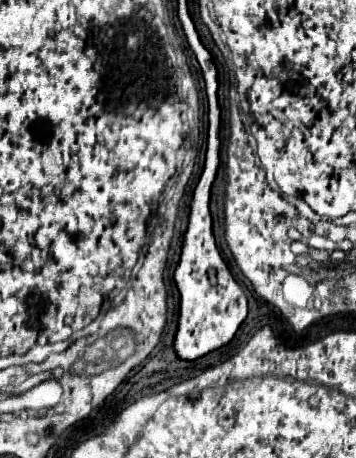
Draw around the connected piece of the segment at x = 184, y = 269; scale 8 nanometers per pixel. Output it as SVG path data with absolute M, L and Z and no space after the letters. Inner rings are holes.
M180 16L186 40L190 44L190 48L194 50L196 59L204 80L206 80L206 96L208 102L208 138L207 150L204 162L204 170L202 176L196 184L194 190L194 202L192 202L192 210L190 210L190 224L188 230L184 234L184 246L182 246L182 254L180 254L180 262L178 268L174 272L174 282L180 290L180 322L178 322L178 332L176 332L176 342L174 348L178 352L178 356L182 360L196 360L224 344L228 344L236 330L240 328L240 324L244 322L246 314L248 314L248 298L244 288L234 280L234 276L228 270L228 264L224 262L220 248L214 242L214 232L212 232L212 216L210 216L210 186L216 180L214 170L218 170L220 166L220 148L222 148L222 140L220 140L220 124L222 124L222 108L218 102L217 91L219 88L218 70L216 64L212 62L212 54L210 50L204 46L204 42L200 44L200 34L196 30L196 24L192 18ZM210 270L216 272L216 284L212 284L210 280Z

